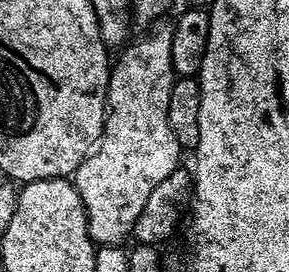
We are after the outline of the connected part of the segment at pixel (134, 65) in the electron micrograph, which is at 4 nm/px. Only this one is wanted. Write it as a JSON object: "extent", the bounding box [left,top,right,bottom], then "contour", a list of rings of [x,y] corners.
{"extent":[73,17,181,245],"contour":[[[164,17],[152,23],[139,40],[128,42],[118,52],[119,60],[114,60],[111,76],[107,82],[107,109],[103,117],[103,133],[90,155],[76,169],[73,182],[87,213],[87,231],[91,242],[96,245],[119,245],[123,238],[130,236],[134,223],[142,215],[150,191],[155,183],[165,180],[180,166],[181,148],[173,129],[169,129],[169,93],[177,78],[173,69],[173,23]]]}

